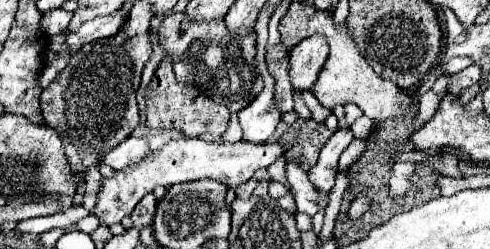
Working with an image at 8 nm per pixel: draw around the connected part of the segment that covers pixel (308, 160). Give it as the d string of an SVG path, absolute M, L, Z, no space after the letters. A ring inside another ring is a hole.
M305 120L303 126L297 132L297 140L289 146L285 152L287 162L299 162L305 172L309 172L315 162L319 160L319 152L323 144L331 138L331 130L327 130L325 124L319 124L315 120Z

